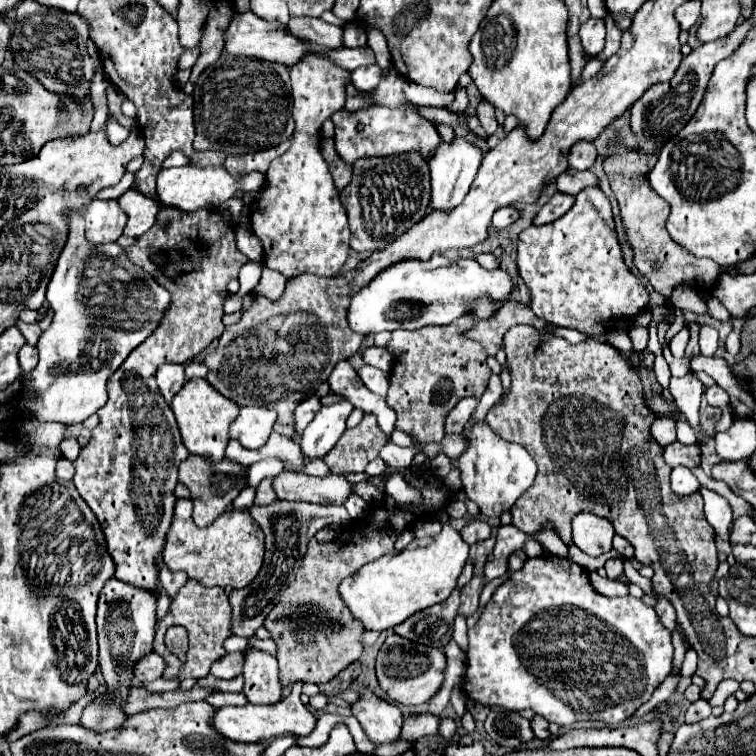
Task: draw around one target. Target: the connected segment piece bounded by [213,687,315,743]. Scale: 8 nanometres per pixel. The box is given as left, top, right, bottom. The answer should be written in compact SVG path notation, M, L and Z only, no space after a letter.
M295 687L289 697L273 705L225 706L217 709L215 729L224 737L241 743L259 743L279 735L309 735L315 729L315 715L301 703L299 689Z

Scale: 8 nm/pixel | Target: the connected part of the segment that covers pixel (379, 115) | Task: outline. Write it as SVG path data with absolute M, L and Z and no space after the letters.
M381 105L357 113L341 109L331 119L335 123L335 147L345 163L355 163L359 157L395 155L413 149L423 151L423 157L429 159L441 141L435 125L411 109L387 109Z

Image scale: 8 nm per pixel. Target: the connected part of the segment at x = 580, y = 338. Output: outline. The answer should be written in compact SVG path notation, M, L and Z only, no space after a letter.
M547 329L547 333L553 333L553 335L559 335L559 337L565 337L569 343L583 343L583 341L591 339L591 335L583 335L583 333L579 333L579 331L571 331L571 329L557 329L557 331Z

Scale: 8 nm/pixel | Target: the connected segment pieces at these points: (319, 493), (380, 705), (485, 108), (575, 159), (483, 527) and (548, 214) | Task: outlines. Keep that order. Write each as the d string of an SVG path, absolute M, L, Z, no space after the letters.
M283 471L273 477L273 491L285 501L311 501L321 505L341 505L349 493L351 485L343 475L311 477L301 471Z
M369 689L361 691L361 701L353 707L353 715L359 719L373 743L391 743L399 737L403 725L403 713L397 705L379 699Z
M481 99L479 105L477 105L477 117L479 117L481 125L485 127L487 135L493 135L497 131L499 123L495 119L495 107L491 107L491 103L487 103L485 99Z
M579 141L571 147L569 151L569 157L567 157L567 163L571 169L589 169L597 159L597 149L591 141Z
M473 519L471 523L467 523L463 529L461 529L461 535L463 535L463 541L469 543L469 545L475 545L479 541L485 541L491 537L491 527L489 523L481 521L481 519Z
M555 193L545 205L543 209L537 213L535 217L535 225L545 225L545 223L551 223L555 219L559 219L561 215L565 215L571 207L573 207L573 201L575 197L573 195L563 195L563 193Z

